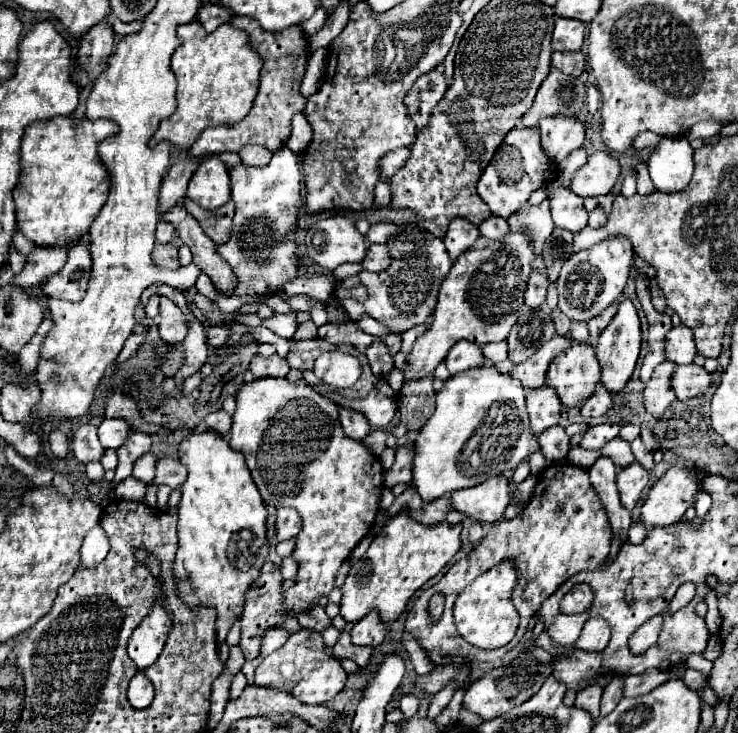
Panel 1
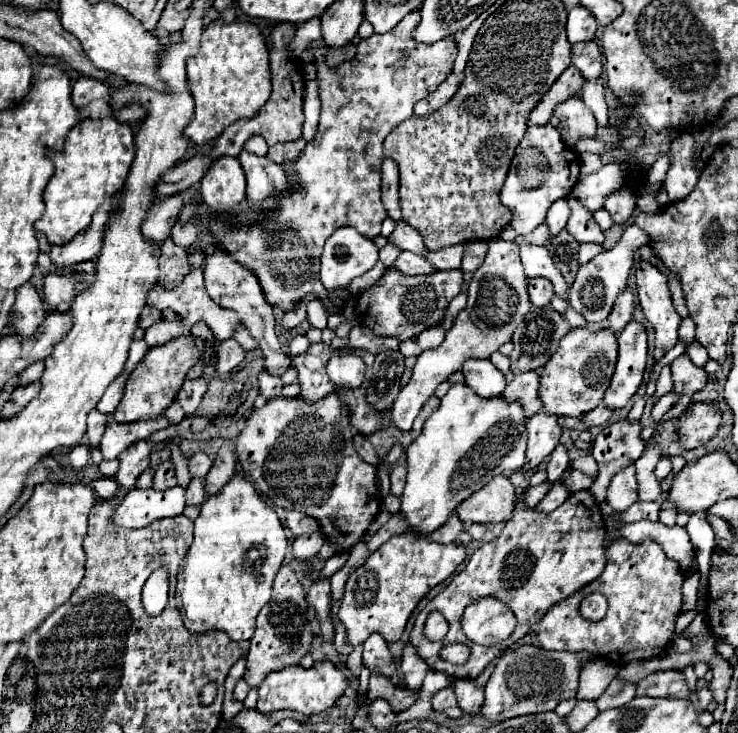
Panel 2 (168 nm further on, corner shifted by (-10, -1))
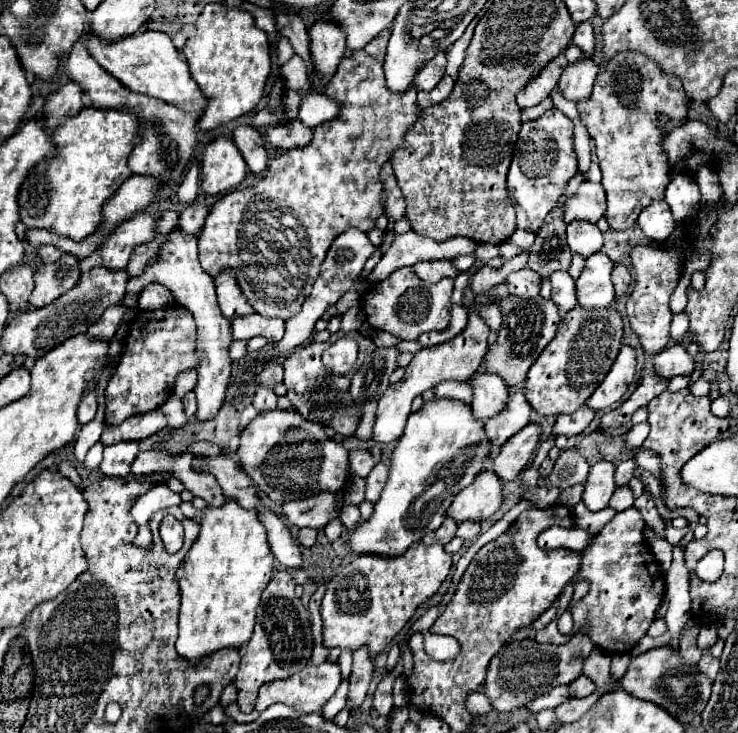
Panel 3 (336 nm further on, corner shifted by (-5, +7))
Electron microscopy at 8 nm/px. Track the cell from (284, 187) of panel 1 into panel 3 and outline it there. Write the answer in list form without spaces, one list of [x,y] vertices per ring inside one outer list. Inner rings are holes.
[[[250,125],[238,127],[234,131],[234,143],[238,147],[238,151],[242,153],[248,171],[252,175],[262,175],[268,167],[268,155],[266,155],[266,143],[260,131],[256,131]]]

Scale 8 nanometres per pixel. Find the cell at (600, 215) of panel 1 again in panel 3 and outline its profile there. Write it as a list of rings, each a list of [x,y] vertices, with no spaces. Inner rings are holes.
[[[618,53],[598,73],[590,101],[578,105],[582,123],[596,145],[598,165],[602,169],[602,185],[606,189],[606,219],[612,229],[630,229],[640,209],[654,199],[664,199],[666,181],[670,181],[670,165],[662,151],[662,133],[658,115],[674,121],[686,119],[688,97],[676,77],[662,75],[658,65],[646,61],[640,53]]]

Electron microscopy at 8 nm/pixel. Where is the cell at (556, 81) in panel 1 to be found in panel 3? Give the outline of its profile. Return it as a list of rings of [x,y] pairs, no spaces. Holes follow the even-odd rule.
[[[558,57],[554,59],[546,71],[542,71],[542,77],[538,77],[538,81],[532,81],[532,85],[526,89],[522,89],[522,93],[518,93],[518,105],[520,109],[528,109],[528,107],[534,107],[538,103],[542,103],[550,93],[552,89],[556,87],[558,83],[558,77],[562,75],[562,71],[568,67],[568,61],[566,57]]]

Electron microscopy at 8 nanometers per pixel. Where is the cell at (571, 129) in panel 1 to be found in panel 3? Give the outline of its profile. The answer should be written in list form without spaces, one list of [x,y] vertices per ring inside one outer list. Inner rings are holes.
[[[584,57],[580,63],[568,65],[558,81],[558,89],[564,99],[580,103],[588,101],[592,95],[592,85],[598,75],[598,65],[592,57]]]

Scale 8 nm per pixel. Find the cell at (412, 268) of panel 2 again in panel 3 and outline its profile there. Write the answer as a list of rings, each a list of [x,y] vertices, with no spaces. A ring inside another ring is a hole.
[[[418,261],[418,265],[412,265],[414,273],[418,273],[424,281],[440,281],[442,277],[456,277],[456,269],[450,261]]]

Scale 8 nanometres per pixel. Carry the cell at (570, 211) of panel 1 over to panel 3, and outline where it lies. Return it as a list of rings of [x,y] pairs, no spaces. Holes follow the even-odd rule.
[[[570,221],[566,227],[568,245],[574,253],[590,257],[592,253],[602,249],[602,231],[590,221]]]

